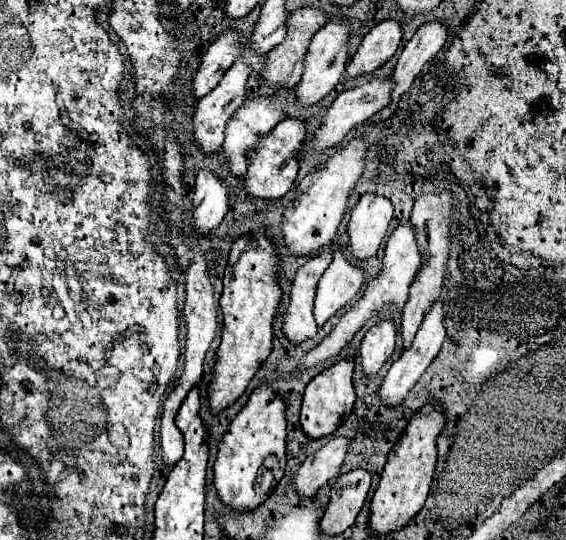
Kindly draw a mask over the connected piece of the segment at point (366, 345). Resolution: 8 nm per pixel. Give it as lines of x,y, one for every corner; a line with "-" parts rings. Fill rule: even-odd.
386,320
370,328
360,342
362,372
366,378
376,378
384,362
392,356
396,346
396,326

